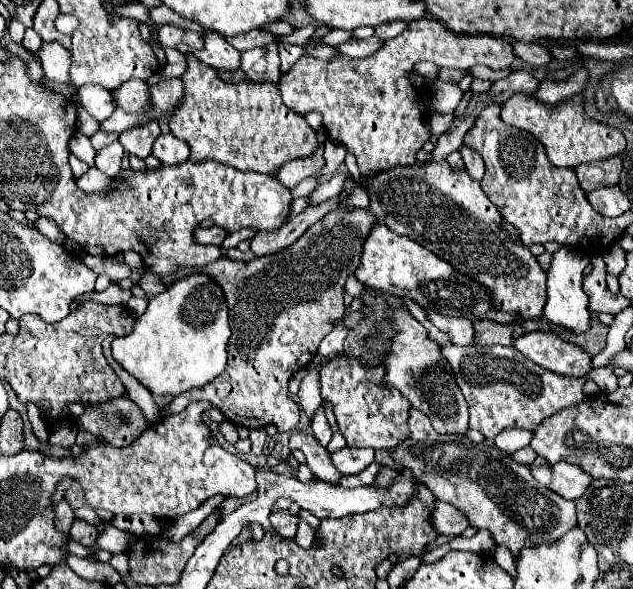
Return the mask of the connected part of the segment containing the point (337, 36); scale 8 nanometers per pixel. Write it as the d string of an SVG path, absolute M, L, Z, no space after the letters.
M332 29L332 31L328 31L324 37L320 37L318 41L322 43L322 45L328 45L328 47L338 47L340 43L344 43L344 41L350 41L352 39L352 33L348 33L348 31L338 31L338 29Z

